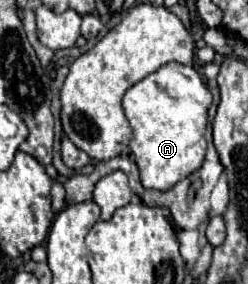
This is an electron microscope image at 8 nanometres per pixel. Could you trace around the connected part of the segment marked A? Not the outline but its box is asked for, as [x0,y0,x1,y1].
[123,63,211,191]

